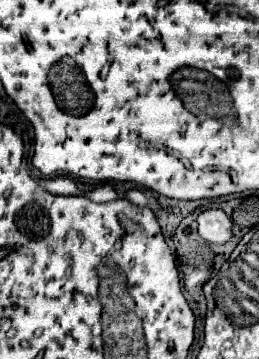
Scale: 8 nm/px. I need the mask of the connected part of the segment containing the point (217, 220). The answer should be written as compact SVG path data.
M206 210L198 216L198 234L210 244L226 244L232 238L232 220L224 210Z

